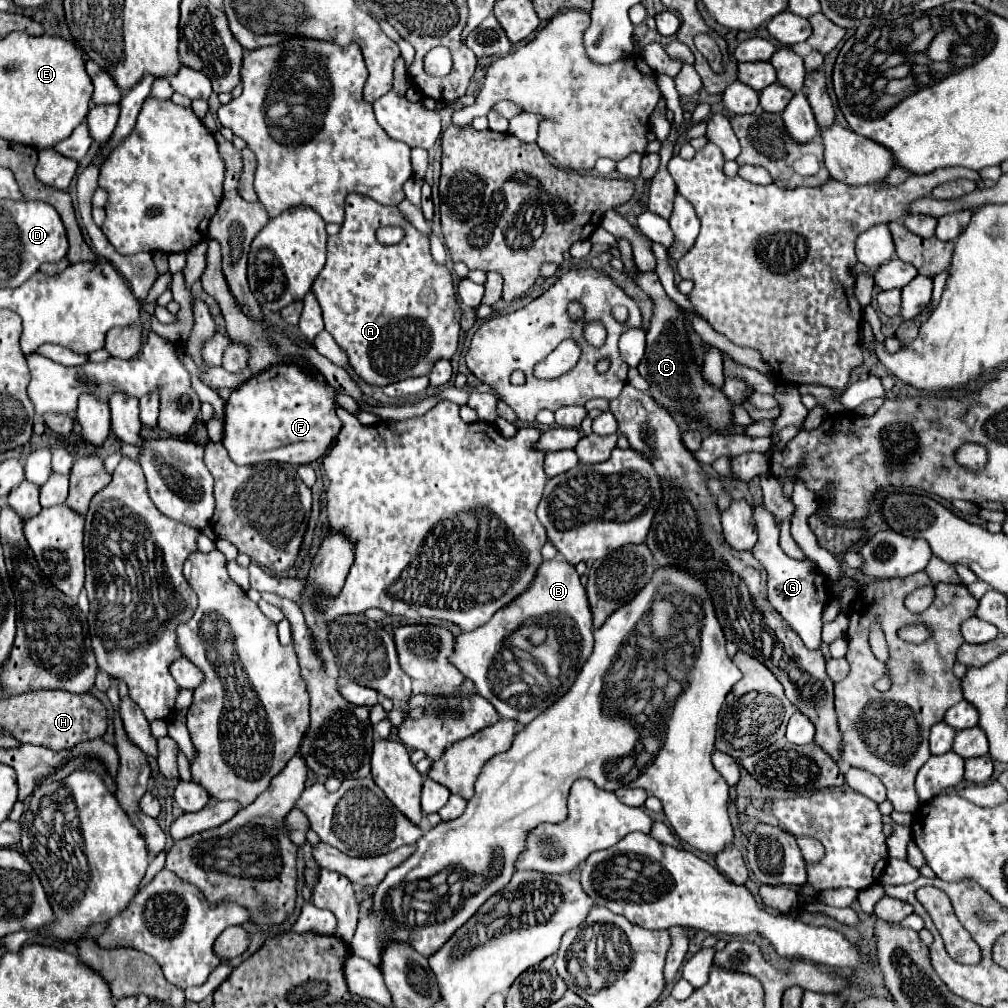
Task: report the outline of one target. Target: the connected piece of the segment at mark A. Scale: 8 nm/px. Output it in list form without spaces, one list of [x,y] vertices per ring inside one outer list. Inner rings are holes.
[[[349,194],[345,202],[345,222],[341,232],[327,240],[327,262],[313,282],[311,292],[323,310],[325,330],[349,354],[353,370],[371,386],[387,386],[403,378],[427,376],[437,360],[451,360],[457,352],[461,306],[455,298],[451,272],[433,260],[429,240],[399,214],[397,206],[379,206],[379,202],[371,198]],[[381,226],[399,226],[405,238],[393,246],[379,244],[375,232]]]

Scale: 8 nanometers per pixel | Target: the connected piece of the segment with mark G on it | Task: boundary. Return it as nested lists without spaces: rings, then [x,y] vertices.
[[[765,504],[753,506],[753,518],[759,532],[759,540],[753,546],[753,556],[761,562],[761,566],[767,570],[767,600],[769,604],[781,614],[781,618],[787,622],[787,626],[799,634],[803,644],[811,650],[819,648],[821,644],[821,626],[823,626],[823,610],[825,602],[829,602],[831,594],[831,580],[819,574],[819,568],[813,560],[793,560],[783,554],[779,548],[779,528],[775,526],[775,520],[771,512],[767,512]]]

